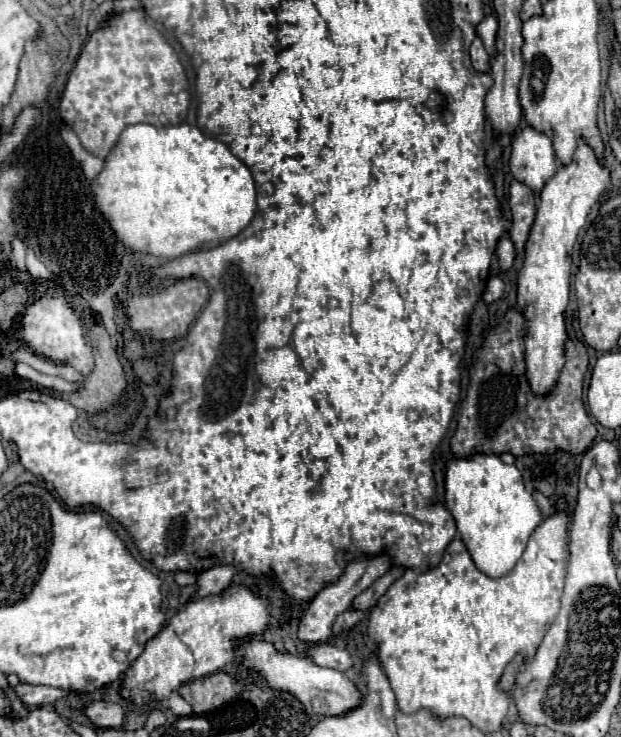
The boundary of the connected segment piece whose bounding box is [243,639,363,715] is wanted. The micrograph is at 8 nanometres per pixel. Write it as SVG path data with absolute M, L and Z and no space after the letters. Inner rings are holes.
M251 639L251 641L243 643L243 647L245 647L245 667L255 669L261 675L265 675L269 687L293 693L305 705L309 715L313 715L313 713L315 715L339 715L339 713L349 711L361 703L363 695L357 691L357 687L341 671L317 667L309 659L297 657L287 651L277 651L267 641Z

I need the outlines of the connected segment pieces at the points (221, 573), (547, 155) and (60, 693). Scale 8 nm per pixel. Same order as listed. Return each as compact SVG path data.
M219 565L219 567L213 567L209 571L203 571L199 575L199 591L195 597L205 597L205 595L211 595L211 593L221 593L233 579L235 575L235 567L233 565Z
M527 125L513 141L509 167L515 179L529 185L535 193L557 171L557 155L549 135Z
M19 683L15 691L17 691L17 697L25 705L45 705L73 693L67 689L57 689L57 687L47 687L47 685L29 685L29 683Z

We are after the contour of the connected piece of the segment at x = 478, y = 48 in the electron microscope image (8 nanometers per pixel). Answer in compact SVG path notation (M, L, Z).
M475 37L475 41L471 43L471 63L473 63L473 69L479 71L479 73L487 73L489 71L489 53L483 49L483 41L479 37Z

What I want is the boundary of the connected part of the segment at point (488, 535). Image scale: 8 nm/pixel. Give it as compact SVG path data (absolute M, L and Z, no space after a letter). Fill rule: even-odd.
M497 455L453 459L447 465L445 507L453 515L473 563L487 577L503 577L513 569L523 555L529 537L545 519L533 493L525 489L519 469L503 463Z

